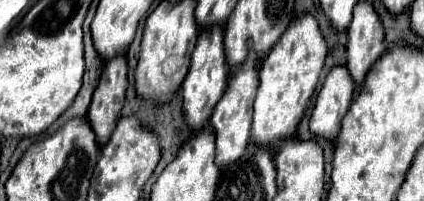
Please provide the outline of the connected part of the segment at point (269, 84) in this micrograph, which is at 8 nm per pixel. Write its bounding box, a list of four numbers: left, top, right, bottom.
[251,16,327,146]

